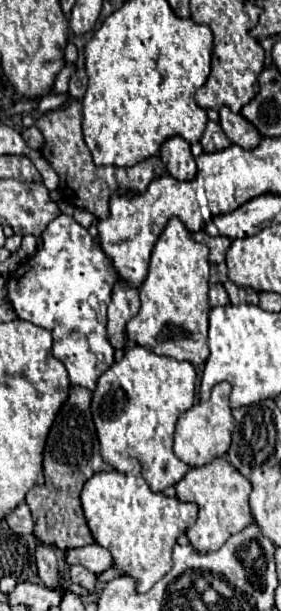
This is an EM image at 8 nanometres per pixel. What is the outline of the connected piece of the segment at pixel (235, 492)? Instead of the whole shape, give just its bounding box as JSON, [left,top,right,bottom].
[175,458,253,552]

